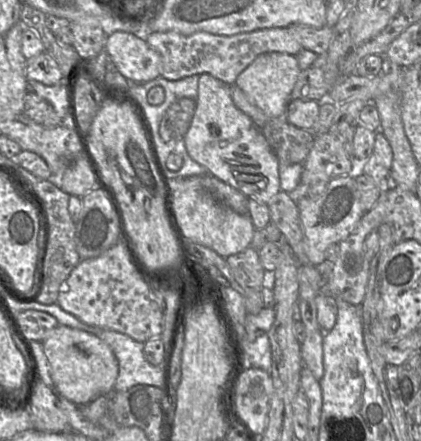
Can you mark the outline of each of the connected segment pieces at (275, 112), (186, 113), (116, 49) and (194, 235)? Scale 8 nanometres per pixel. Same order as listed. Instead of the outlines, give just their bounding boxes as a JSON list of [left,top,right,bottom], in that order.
[[234,52,300,117],[160,98,196,141],[105,31,161,83],[166,176,256,258]]

